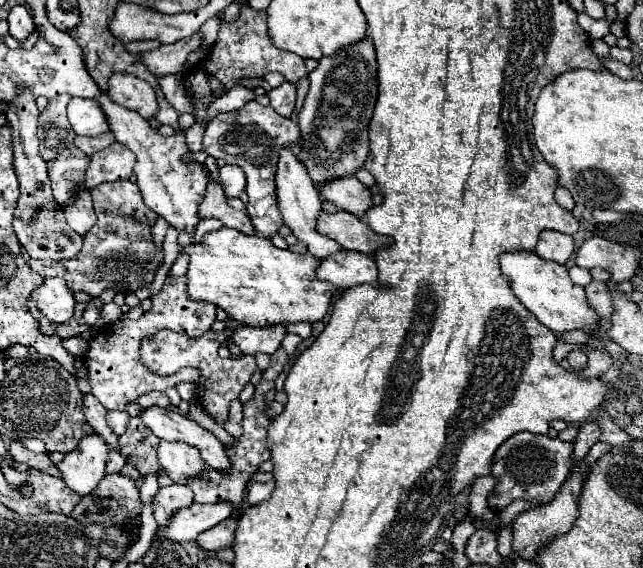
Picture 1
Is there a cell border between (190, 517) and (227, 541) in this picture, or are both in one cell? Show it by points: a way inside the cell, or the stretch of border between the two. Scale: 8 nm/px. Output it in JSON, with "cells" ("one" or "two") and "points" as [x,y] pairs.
{"cells":"two","points":[[195,541],[195,538],[201,532],[205,532],[205,530],[209,530],[209,528],[217,526],[223,520],[232,517]]}

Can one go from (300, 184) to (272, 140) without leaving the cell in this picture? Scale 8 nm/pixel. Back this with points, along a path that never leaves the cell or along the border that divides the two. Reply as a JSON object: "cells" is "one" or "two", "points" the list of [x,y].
{"cells":"two","points":[[284,225],[281,216],[281,211],[277,206],[275,174],[277,171],[277,164],[279,163],[281,150],[286,145],[289,145]]}

